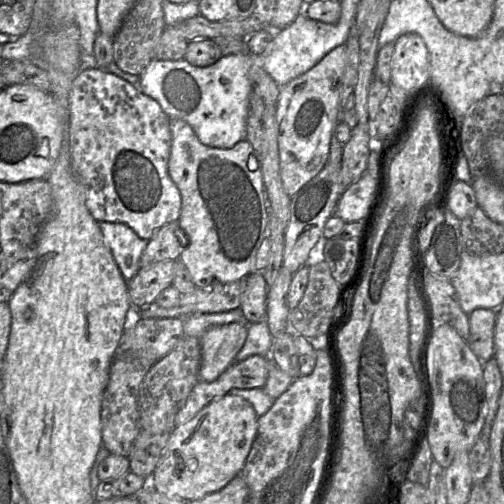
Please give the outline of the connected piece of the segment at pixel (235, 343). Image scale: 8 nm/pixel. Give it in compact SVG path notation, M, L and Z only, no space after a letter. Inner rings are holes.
M230 323L209 328L201 337L199 379L214 382L233 362L247 338L248 325Z

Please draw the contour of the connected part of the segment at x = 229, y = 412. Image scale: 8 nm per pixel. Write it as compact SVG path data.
M230 393L214 400L193 418L175 427L152 473L150 485L169 498L186 502L223 489L240 475L257 434L258 416L245 399Z

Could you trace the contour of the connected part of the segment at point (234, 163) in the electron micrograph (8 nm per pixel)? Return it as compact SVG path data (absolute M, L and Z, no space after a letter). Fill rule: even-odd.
M170 118L169 122L171 132L171 149L168 159L168 174L172 181L179 189L181 195L181 213L178 218L178 224L184 231L188 238L188 245L181 253L179 260L185 265L192 282L198 288L209 288L215 283L231 283L240 279L244 279L253 272L253 265L256 254L263 240L268 237L269 213L268 213L268 199L264 189L263 175L261 166L255 171L248 168L247 163L251 155L256 155L252 145L243 139L236 145L229 149L212 148L202 144L196 136L193 129L185 121L177 118Z

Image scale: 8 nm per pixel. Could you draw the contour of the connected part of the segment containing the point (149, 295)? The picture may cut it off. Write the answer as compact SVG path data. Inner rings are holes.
M163 260L139 268L132 280L128 281L128 294L134 308L143 308L154 303L162 291L173 285L175 261Z

